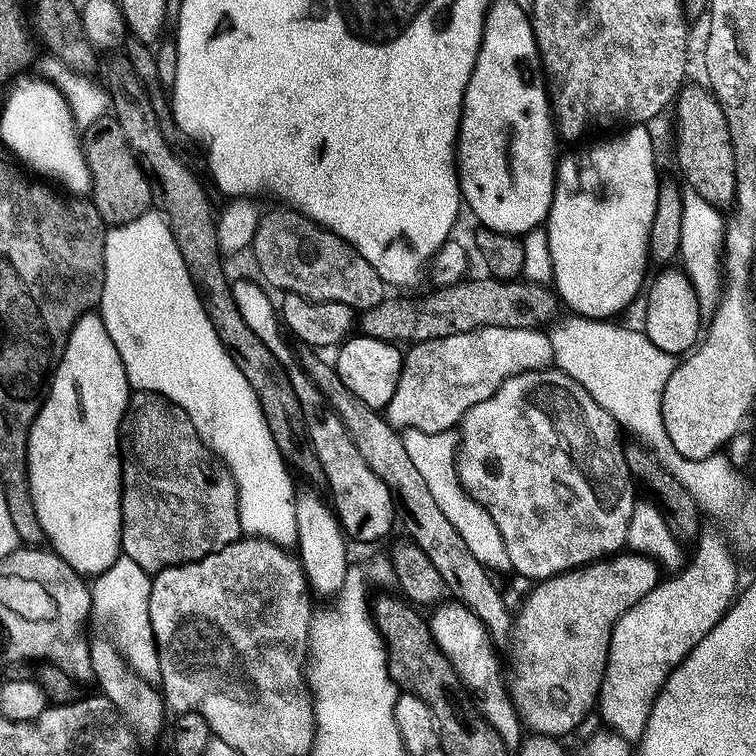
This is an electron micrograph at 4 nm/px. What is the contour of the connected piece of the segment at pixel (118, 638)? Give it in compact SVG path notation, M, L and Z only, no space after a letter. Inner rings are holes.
M121 555L112 563L110 570L91 581L92 607L97 613L112 619L111 639L128 660L131 667L137 670L144 668L159 669L162 664L162 653L156 641L156 634L150 620L150 590L152 576L138 566L138 562L129 556Z

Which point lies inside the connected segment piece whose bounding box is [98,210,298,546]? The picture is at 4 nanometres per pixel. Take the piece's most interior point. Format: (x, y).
(149, 304)

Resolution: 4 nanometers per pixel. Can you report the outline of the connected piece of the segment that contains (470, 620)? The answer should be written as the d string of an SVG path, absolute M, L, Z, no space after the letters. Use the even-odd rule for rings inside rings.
M462 602L448 603L441 603L433 611L437 612L430 616L432 637L436 640L436 645L444 651L446 658L450 658L460 681L474 697L480 713L488 719L490 726L494 726L494 730L498 730L502 742L509 746L519 745L522 740L522 721L516 713L505 673L504 676L500 673L500 660L496 657L497 645L489 636L488 628L480 621L478 614L474 614Z

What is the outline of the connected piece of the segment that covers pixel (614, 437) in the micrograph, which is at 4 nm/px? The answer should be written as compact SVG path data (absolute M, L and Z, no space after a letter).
M552 366L519 372L506 378L506 382L502 382L502 386L494 395L486 398L486 402L478 402L478 406L472 406L460 419L456 453L458 476L465 492L470 494L474 502L480 503L494 520L494 525L502 536L506 553L516 572L520 571L522 575L529 576L532 582L539 582L560 572L569 572L571 568L580 568L584 564L594 564L597 560L617 555L627 545L626 530L630 530L630 514L634 514L638 496L636 496L637 485L634 483L633 474L627 468L624 453L626 444L625 441L620 441L620 436L622 437L622 429L616 423L616 419L606 414L606 410L602 410L602 406L598 406L598 402L590 398L588 391L578 382L574 382L574 378L570 378L565 372Z

